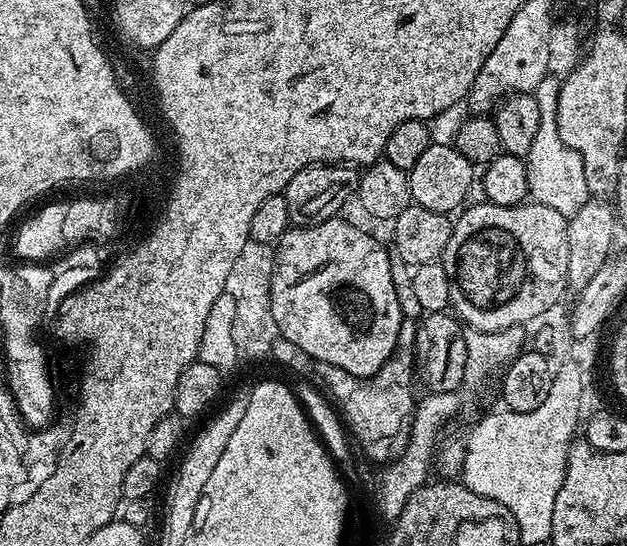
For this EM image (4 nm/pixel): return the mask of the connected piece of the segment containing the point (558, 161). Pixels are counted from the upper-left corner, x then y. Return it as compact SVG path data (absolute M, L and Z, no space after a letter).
M549 75L541 79L535 89L537 111L541 111L541 125L537 127L537 139L533 139L533 147L529 147L527 156L527 178L529 179L529 197L534 204L553 207L553 211L561 211L564 215L575 213L589 200L585 183L585 163L573 147L569 147L561 139L557 131L557 99L559 98L560 78Z

